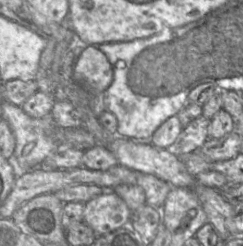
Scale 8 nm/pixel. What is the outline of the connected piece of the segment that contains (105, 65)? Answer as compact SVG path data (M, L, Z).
M88 46L73 67L73 80L92 97L105 92L113 81L113 69L105 54L97 46Z

